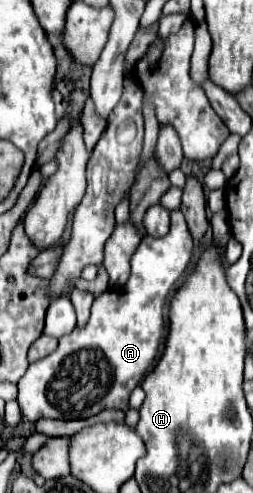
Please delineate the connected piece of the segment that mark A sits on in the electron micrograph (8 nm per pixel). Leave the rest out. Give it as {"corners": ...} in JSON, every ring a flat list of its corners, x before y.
{"corners":[[179,210,170,211,170,231,162,238,146,235,132,258,130,278,120,290,107,290,92,304,92,316,84,330,72,330,60,338,58,348,48,356,28,366,26,374,18,382,18,404,22,414,36,422,38,418,62,418,80,420,102,412,104,408,128,410,128,396,140,384,140,380,154,368,160,354,160,340,164,336,164,306,180,280,188,272,192,254,192,234]]}

